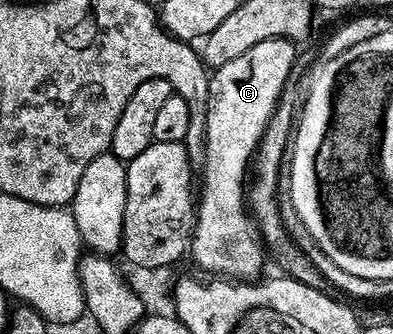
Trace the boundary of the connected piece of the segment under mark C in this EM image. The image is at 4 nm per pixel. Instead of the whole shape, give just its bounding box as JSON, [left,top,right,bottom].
[189,38,297,282]

